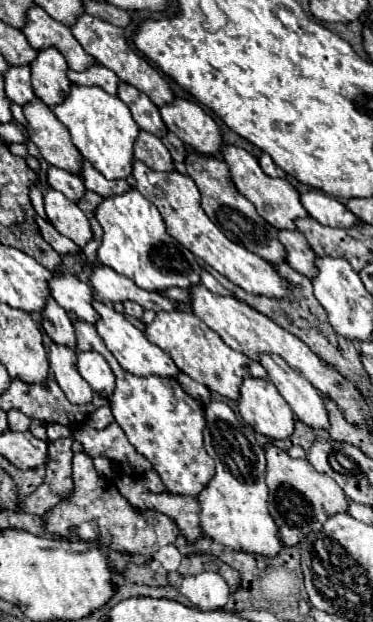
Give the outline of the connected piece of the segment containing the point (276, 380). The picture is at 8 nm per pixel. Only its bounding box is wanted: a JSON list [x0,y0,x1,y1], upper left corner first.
[259,353,329,429]

